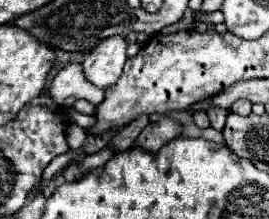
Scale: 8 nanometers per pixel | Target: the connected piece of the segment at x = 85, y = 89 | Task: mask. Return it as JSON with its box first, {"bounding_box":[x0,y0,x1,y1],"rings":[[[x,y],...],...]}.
{"bounding_box":[49,64,105,108],"rings":[[[69,64],[61,68],[51,82],[49,94],[59,108],[69,108],[79,98],[85,98],[97,106],[103,102],[103,96],[105,96],[103,90],[95,88],[93,84],[87,84],[79,64]]]}

